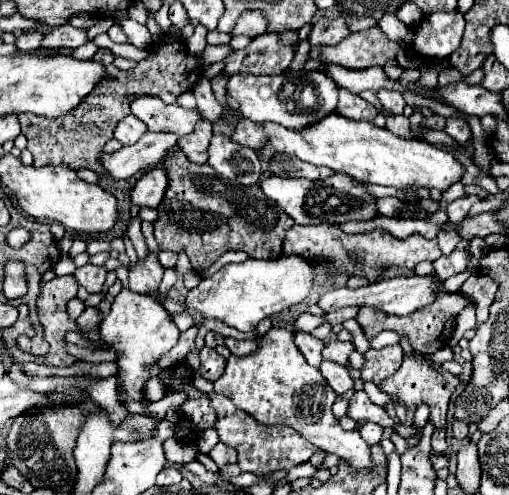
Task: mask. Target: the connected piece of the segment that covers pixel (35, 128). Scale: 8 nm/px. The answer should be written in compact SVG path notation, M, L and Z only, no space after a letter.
M161 34L157 42L149 46L149 50L149 58L139 60L135 68L119 70L115 66L115 54L109 48L99 48L93 60L99 64L103 62L107 76L97 82L91 94L87 94L71 114L65 114L57 120L49 120L35 114L19 114L21 132L27 138L27 150L33 154L33 166L41 168L63 164L67 168L89 168L97 174L103 174L103 170L99 170L97 156L103 150L105 142L113 138L117 122L129 114L129 104L133 96L151 94L171 104L177 102L183 92L191 90L191 86L195 86L195 82L199 80L199 74L203 74L199 58L191 54L185 42L175 34Z

